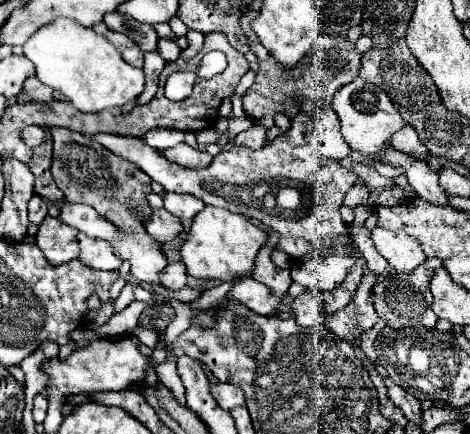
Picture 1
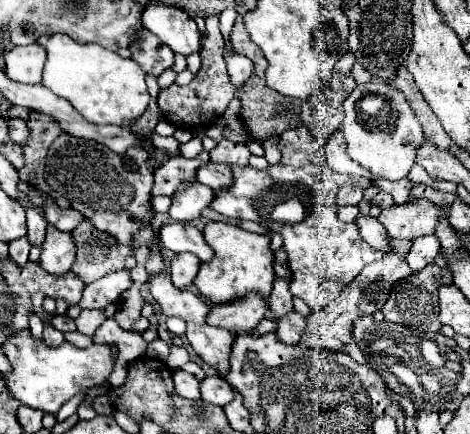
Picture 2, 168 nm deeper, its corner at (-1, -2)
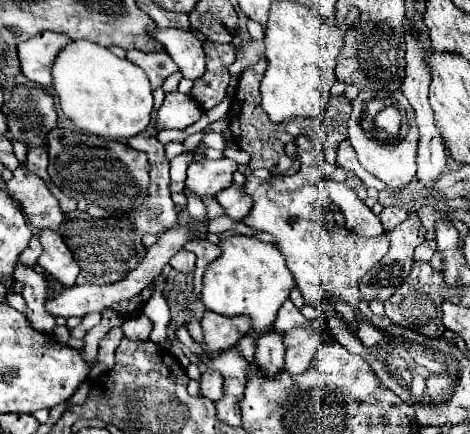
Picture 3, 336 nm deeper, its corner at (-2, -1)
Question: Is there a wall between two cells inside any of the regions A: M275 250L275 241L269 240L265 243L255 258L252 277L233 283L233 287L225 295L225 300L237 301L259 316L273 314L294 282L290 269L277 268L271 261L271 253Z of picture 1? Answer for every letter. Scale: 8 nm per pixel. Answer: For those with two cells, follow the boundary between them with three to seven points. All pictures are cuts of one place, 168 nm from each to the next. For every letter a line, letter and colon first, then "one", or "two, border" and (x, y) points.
A: two, border (252, 276), (272, 293), (281, 297)

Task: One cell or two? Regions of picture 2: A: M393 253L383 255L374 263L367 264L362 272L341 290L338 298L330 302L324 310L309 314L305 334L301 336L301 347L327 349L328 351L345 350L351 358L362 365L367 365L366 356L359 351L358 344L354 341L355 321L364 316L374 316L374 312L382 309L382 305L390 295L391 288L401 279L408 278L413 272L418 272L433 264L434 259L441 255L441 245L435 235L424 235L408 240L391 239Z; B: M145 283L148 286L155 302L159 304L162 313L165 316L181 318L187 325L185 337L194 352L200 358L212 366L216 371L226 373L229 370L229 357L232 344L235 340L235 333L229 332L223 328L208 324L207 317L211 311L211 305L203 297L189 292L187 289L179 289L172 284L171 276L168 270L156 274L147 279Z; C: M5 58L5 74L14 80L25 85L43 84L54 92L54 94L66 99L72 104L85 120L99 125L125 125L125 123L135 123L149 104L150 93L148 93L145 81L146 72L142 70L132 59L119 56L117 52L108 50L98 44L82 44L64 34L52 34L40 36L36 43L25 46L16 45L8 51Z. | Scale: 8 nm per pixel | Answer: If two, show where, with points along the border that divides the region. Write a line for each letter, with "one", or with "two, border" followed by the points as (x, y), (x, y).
A: two, border (411, 241), (403, 258), (412, 272)
B: one
C: two, border (36, 43), (44, 49), (45, 53), (41, 83)

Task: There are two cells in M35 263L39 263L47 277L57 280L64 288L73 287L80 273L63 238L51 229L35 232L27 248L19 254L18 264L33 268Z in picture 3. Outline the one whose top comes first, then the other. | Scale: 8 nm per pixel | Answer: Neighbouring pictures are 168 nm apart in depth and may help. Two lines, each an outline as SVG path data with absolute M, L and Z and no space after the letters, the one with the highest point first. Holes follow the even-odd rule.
M40 230L39 242L43 251L38 263L45 270L47 277L57 280L64 288L73 287L80 270L58 231Z
M35 232L31 237L27 248L19 254L18 264L29 268L35 267L35 263L38 263L42 251L43 246L41 245L41 242L39 242L39 232Z

